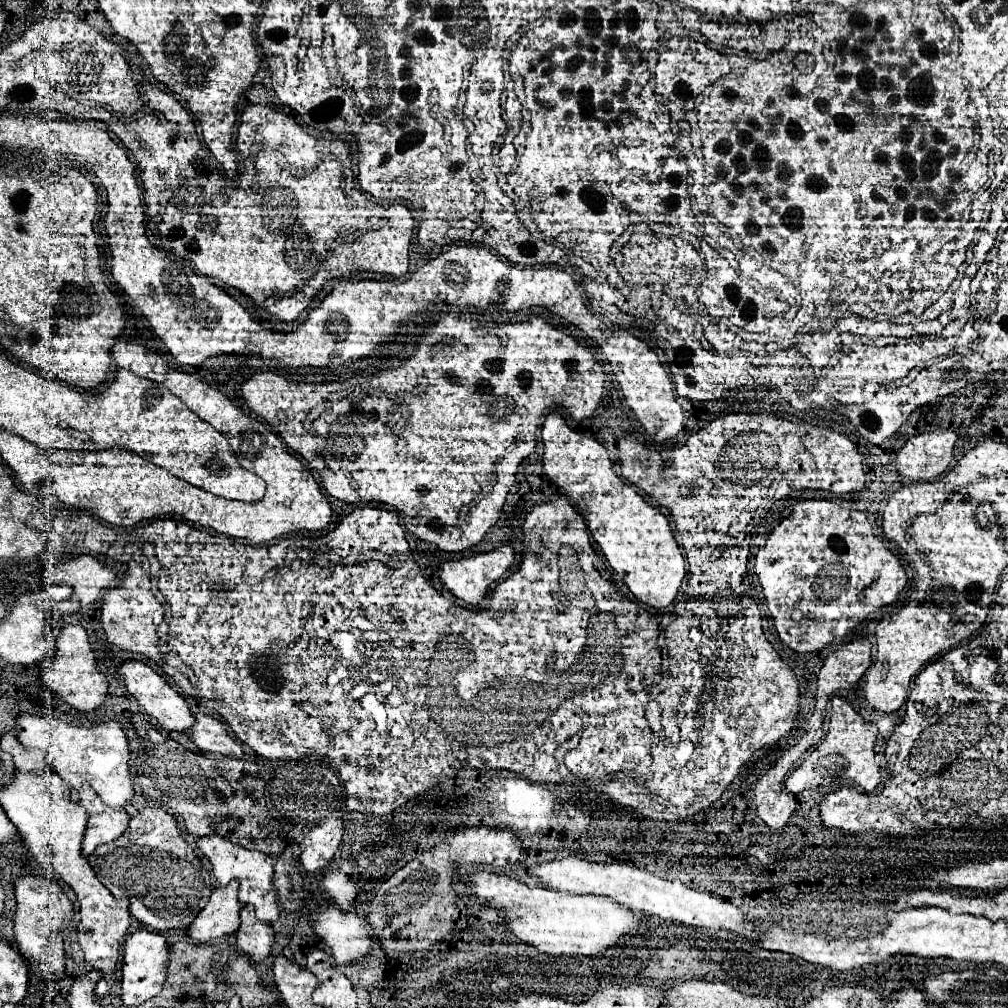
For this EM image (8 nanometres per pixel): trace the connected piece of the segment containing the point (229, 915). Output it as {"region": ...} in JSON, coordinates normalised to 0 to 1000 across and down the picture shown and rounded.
{"region":[[[235,876],[217,880],[209,886],[205,898],[197,904],[191,916],[186,920],[186,932],[195,936],[209,936],[217,930],[229,928],[237,922],[237,902]]]}

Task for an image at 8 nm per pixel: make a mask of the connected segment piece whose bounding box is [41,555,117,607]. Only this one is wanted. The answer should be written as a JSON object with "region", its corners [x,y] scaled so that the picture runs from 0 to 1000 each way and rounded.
{"region":[[[78,551],[72,557],[47,561],[41,568],[44,580],[66,578],[72,582],[72,594],[84,602],[100,596],[100,592],[114,580],[116,566],[90,551]]]}

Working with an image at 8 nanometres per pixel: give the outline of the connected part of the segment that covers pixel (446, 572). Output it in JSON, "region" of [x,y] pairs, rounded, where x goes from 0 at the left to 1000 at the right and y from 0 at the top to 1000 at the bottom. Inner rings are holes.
{"region":[[[499,541],[495,545],[473,549],[467,553],[449,555],[436,561],[436,574],[438,578],[463,600],[473,602],[483,582],[493,576],[509,559],[509,545]]]}

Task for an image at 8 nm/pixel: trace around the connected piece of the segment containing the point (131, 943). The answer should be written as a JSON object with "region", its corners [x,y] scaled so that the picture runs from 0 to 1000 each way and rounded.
{"region":[[[134,924],[126,930],[124,934],[124,949],[122,949],[122,959],[120,959],[120,979],[122,979],[122,995],[126,999],[140,997],[142,993],[154,989],[164,973],[164,957],[168,955],[168,939],[162,932],[162,928],[152,926],[152,924]]]}

